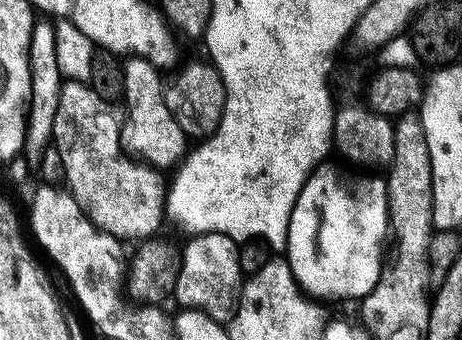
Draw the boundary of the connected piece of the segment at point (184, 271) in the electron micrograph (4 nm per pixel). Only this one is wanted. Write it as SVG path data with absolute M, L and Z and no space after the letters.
M215 231L195 234L180 251L178 276L174 282L173 298L178 299L178 307L199 311L216 322L225 324L234 314L240 284L244 276L238 264L239 244Z

